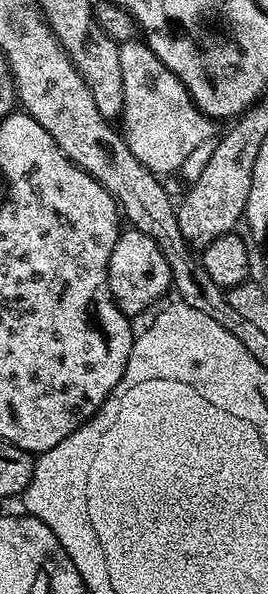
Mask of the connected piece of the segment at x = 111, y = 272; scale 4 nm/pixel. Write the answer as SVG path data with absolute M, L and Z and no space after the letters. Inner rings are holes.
M134 229L124 230L113 245L113 253L109 253L107 284L124 315L136 317L142 311L150 312L156 306L154 303L172 286L169 261L165 261L165 253L161 253L153 237L145 237L145 233Z

